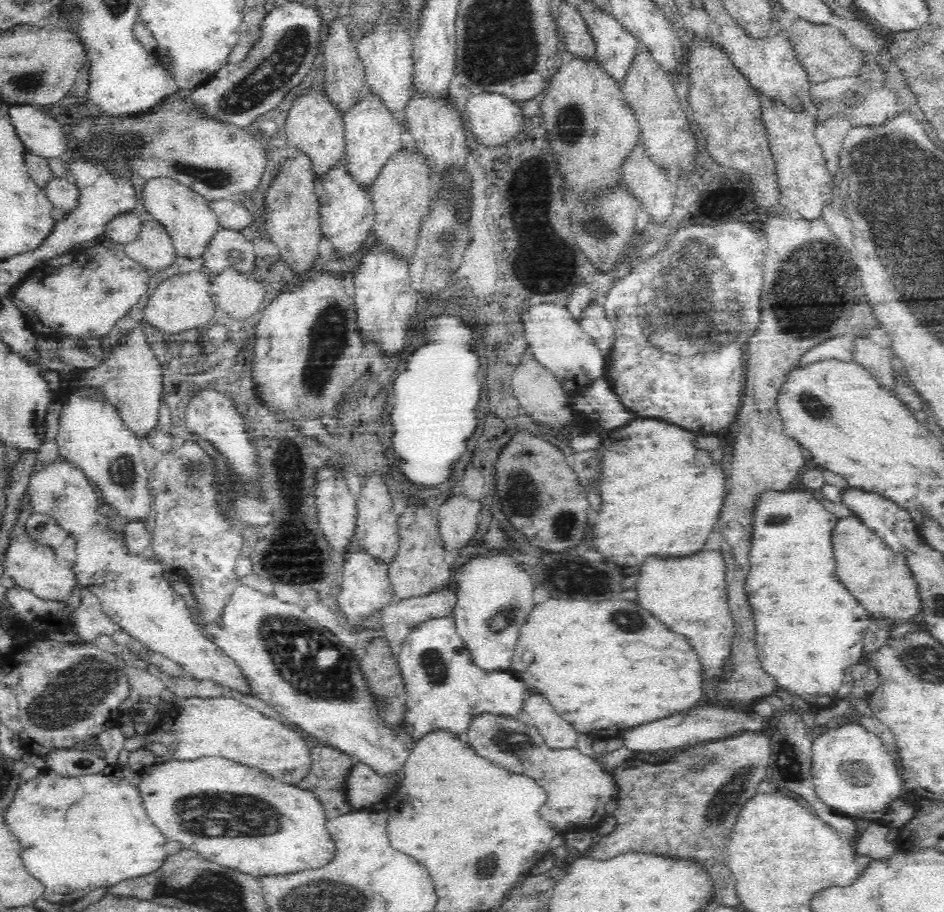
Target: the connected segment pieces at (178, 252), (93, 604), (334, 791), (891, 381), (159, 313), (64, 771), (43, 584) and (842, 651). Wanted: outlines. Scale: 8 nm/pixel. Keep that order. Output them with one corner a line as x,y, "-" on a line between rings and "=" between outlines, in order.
170,178
147,179
141,195
146,211
158,219
169,232
173,240
175,256
194,260
194,258
202,258
205,255
210,240
219,228
219,220
210,208
208,200
=
81,587
81,603
75,610
71,630
92,642
98,635
113,635
123,628
110,615
104,613
100,599
88,587
=
314,744
310,747
311,767
309,774
304,780
296,786
300,786
302,790
310,791
315,794
319,803
324,808
326,818
337,818
354,812
354,806
348,801
346,795
346,783
349,780
352,767
355,765
355,759
333,747
321,744
=
859,334
854,342
853,361
859,364
870,376
874,378
880,388
894,392
896,390
896,371
890,363
893,355
888,352
890,348
880,348
868,336
=
199,271
172,276
162,281
151,295
143,310
143,322
157,330
168,332
167,335
198,328
215,315
216,306
210,297
210,278
=
56,748
43,757
46,760
46,770
58,772
62,776
102,773
109,766
107,758
102,759
91,751
78,751
74,748
=
14,532
7,534
7,547
3,553
3,574
14,578
17,586
27,588
36,596
46,599
64,599
70,594
71,588
76,584
77,578
72,571
72,564
56,557
55,549
34,539
30,532
=
766,489
755,500
750,546
750,572
746,578
746,594
754,608
757,655
764,669
780,689
800,696
818,709
837,702
838,689
852,664
862,662
864,638
871,617
866,609
846,592
836,576
833,532
838,516
824,509
822,502
810,492

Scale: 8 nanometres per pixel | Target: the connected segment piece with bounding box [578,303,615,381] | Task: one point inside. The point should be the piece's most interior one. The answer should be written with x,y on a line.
594,322

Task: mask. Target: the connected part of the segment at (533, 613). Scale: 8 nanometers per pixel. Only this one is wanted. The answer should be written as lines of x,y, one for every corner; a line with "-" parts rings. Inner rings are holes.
550,598
550,600
542,602
542,604
536,604
526,617
526,624
522,624
522,628
519,630
509,670
518,680
524,682
530,690
534,690
533,693
542,694
554,706
554,710
564,720
568,720
580,734
588,734
594,740
609,740
610,736
616,736
626,728
634,728
634,726
640,726
640,724
646,724
646,722
666,718
666,716
670,716
674,712
688,710
688,708
692,708
696,704
696,700
702,694
702,690
700,690
702,688
702,678
700,678
702,670
700,670
698,658
694,656
694,652
686,644
686,640
682,636
666,630
666,626
662,626
650,612
646,612
646,610
638,608
634,602
626,602
626,600
604,600
604,602
590,602
588,604
584,600
568,602
568,600

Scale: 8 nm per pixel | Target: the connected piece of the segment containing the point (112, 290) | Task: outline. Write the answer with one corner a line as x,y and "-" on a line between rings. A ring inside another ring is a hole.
101,237
91,249
74,252
74,262
54,268
38,282
20,282
8,292
36,336
52,335
88,340
106,337
148,292
152,272
126,253
125,244

